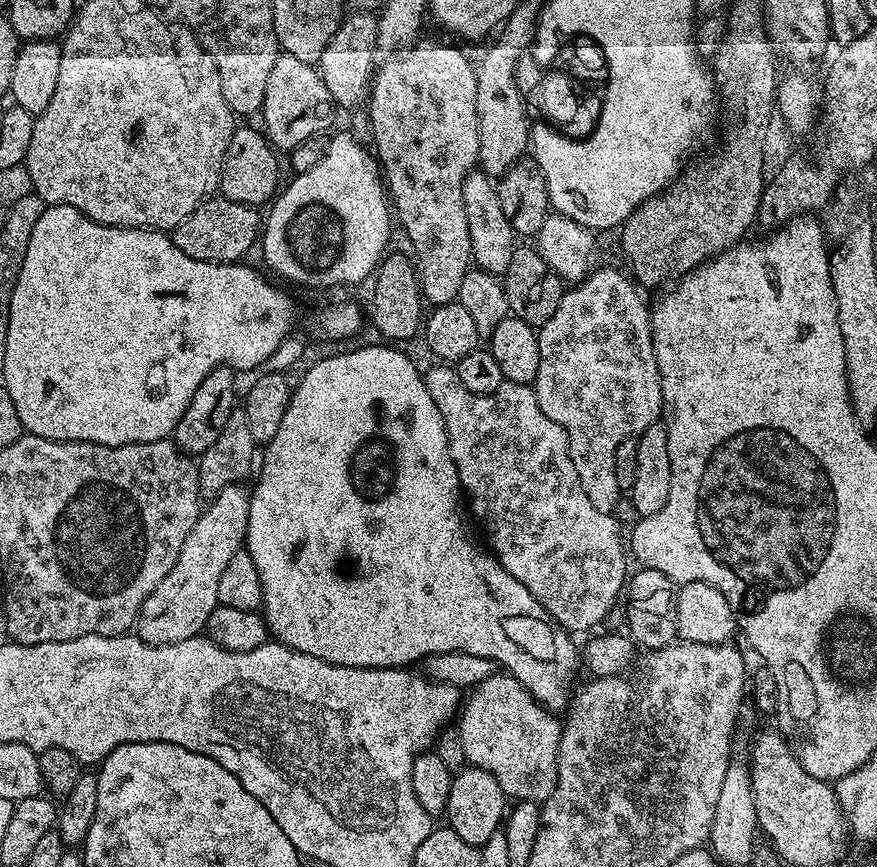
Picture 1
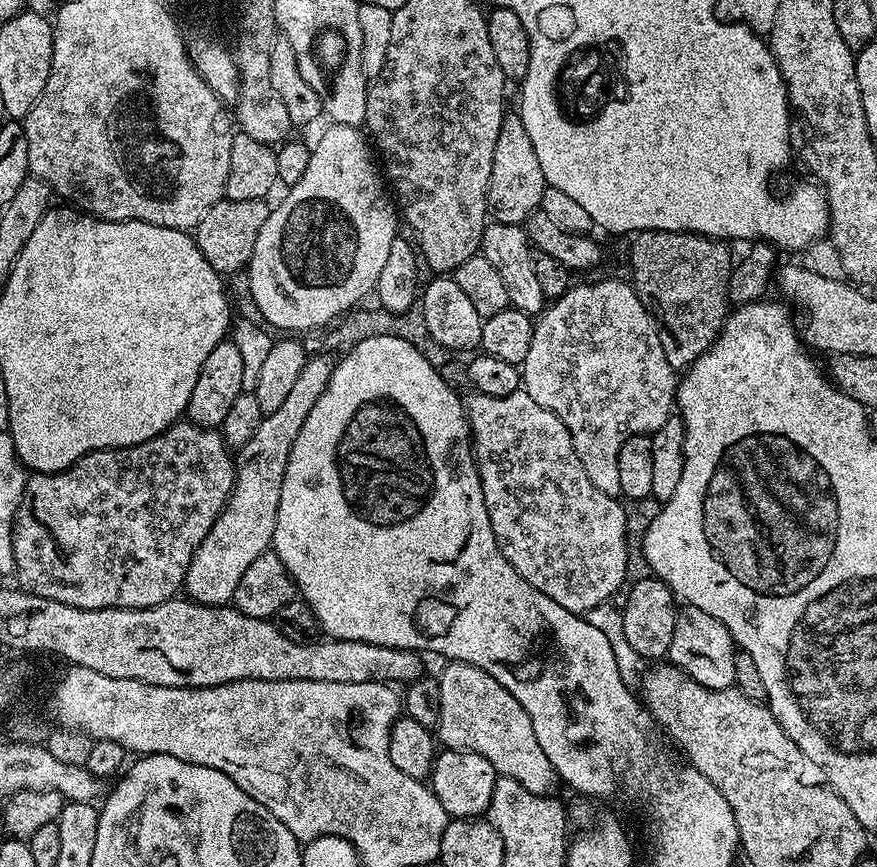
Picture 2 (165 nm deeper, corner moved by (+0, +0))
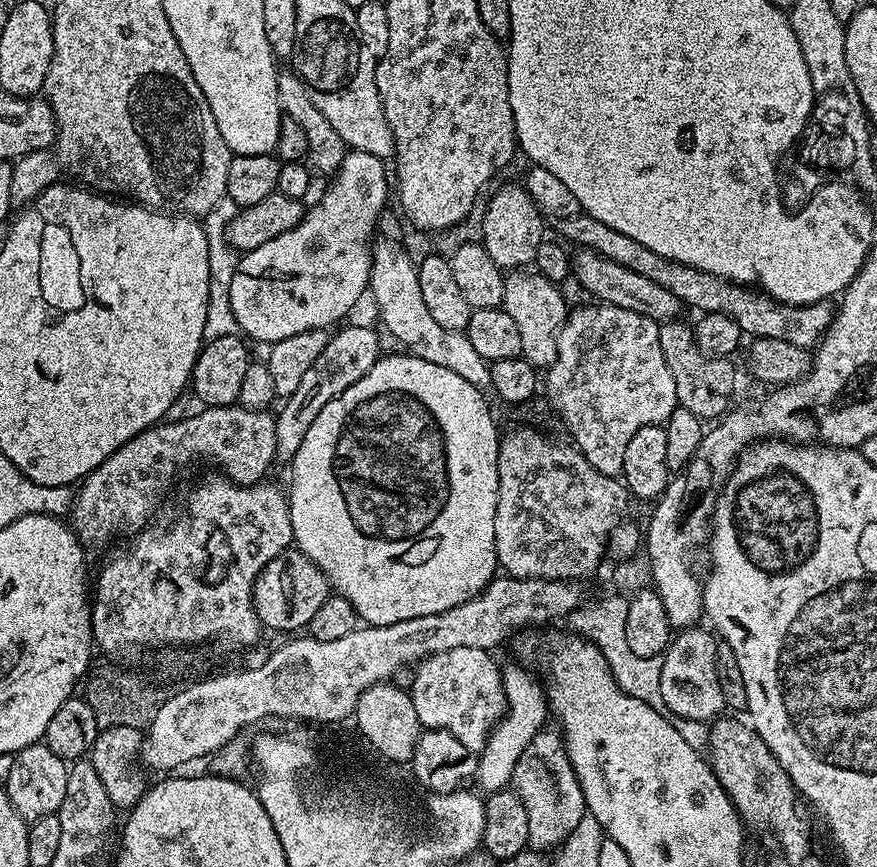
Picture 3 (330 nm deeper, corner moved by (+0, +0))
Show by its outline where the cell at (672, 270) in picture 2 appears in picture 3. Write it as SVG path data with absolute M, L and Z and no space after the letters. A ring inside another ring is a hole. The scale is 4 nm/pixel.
M681 322L660 324L660 345L666 366L670 366L670 375L674 378L676 403L690 410L690 414L700 417L704 422L715 422L729 411L736 392L736 368L727 356L708 356L698 346L695 331Z

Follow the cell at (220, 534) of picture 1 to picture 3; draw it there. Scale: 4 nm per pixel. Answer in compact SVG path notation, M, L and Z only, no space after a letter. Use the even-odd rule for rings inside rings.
M352 324L349 328L343 328L336 330L341 330L341 332L333 331L329 335L326 350L322 350L322 354L314 358L314 366L306 370L306 375L302 377L298 390L294 390L294 394L290 394L283 401L279 405L280 412L275 413L276 433L278 434L276 455L281 461L292 461L298 446L302 446L302 438L306 438L306 430L310 430L314 418L318 418L322 406L326 406L326 402L342 394L342 390L354 386L354 382L358 382L358 378L362 378L362 374L366 374L370 366L374 366L382 355L380 340L376 337L374 329L363 328L360 324Z

